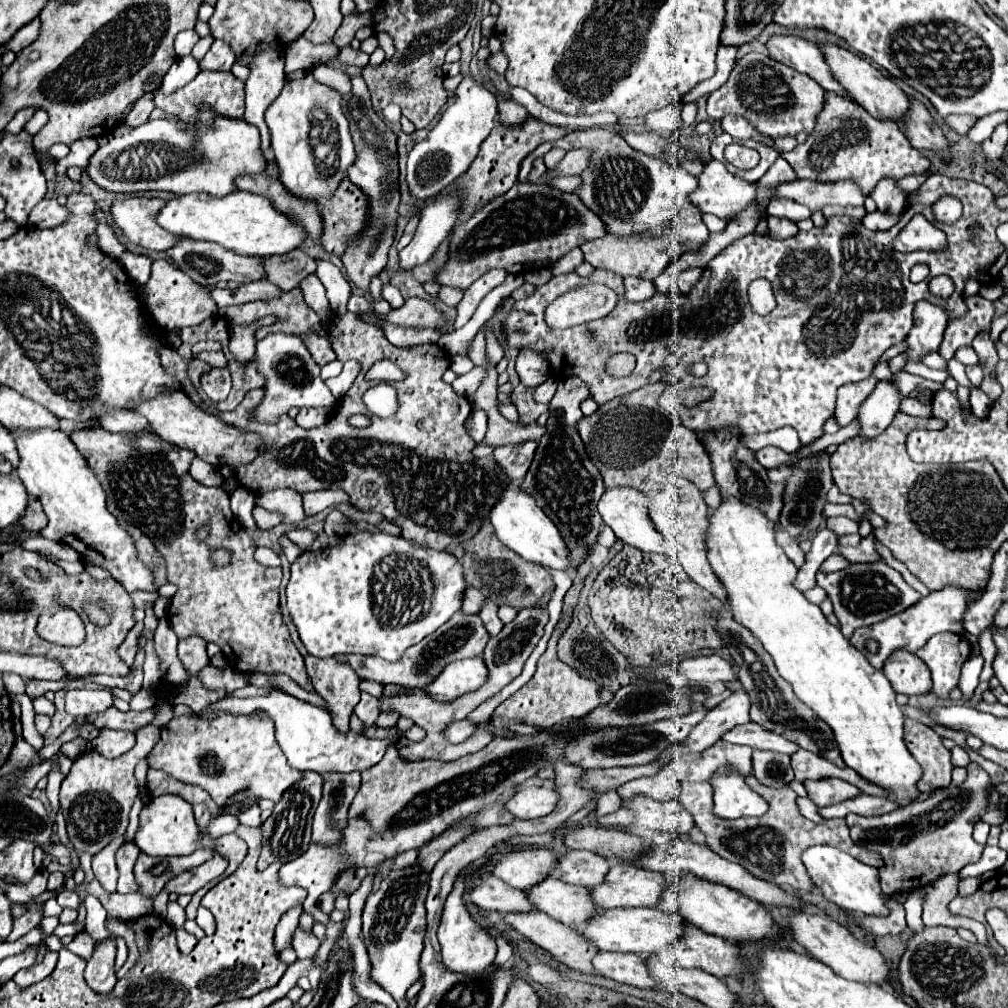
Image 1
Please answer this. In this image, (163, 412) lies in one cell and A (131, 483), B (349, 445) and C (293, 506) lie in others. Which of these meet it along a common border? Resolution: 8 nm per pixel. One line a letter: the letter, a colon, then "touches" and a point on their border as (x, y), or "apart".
A: touches (175, 445)
B: touches (244, 429)
C: apart

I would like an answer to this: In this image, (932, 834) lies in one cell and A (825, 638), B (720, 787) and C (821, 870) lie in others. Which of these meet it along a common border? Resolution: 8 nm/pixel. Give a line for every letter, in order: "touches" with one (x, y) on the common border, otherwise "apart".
A: touches (907, 805)
B: apart
C: touches (880, 884)

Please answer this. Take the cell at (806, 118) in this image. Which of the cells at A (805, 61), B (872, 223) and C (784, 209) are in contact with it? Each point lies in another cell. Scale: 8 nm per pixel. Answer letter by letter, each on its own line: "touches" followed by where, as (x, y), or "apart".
A: touches (800, 72)
B: apart
C: apart

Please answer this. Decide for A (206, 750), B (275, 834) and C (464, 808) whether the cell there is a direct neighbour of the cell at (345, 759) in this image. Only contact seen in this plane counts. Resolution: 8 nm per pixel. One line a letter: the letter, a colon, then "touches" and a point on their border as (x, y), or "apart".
A: touches (277, 741)
B: touches (314, 771)
C: touches (380, 760)

